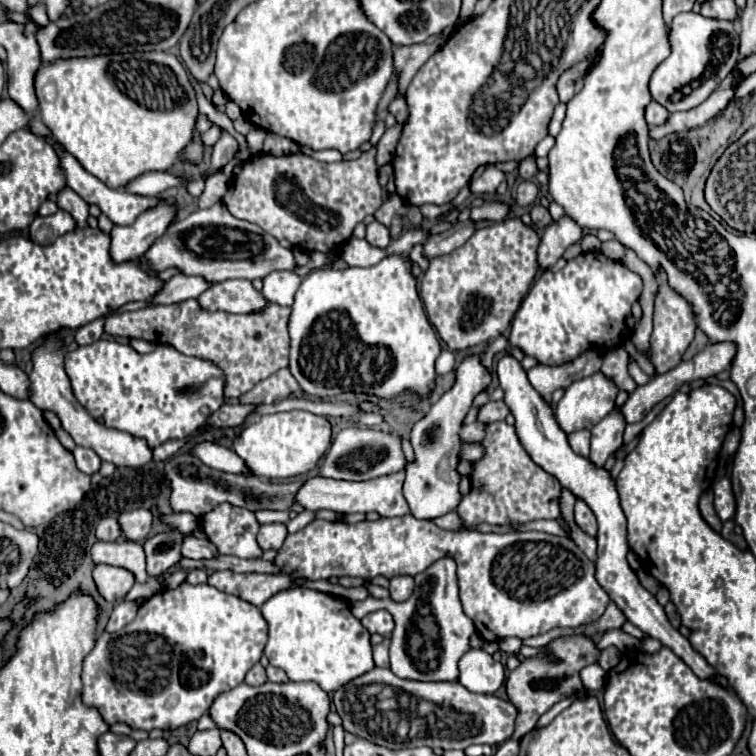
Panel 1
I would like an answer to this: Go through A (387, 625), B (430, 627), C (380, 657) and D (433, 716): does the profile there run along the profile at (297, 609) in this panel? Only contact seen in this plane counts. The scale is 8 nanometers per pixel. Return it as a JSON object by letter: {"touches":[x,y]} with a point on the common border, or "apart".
{"A":{"touches":[364,626]},"B":{"touches":[352,612]},"C":{"touches":[372,656]},"D":{"touches":[352,680]}}

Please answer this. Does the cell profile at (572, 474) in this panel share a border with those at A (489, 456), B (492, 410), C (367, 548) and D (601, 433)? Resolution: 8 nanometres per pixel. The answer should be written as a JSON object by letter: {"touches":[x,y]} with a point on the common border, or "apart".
{"A":{"touches":[533,460]},"B":{"touches":[507,406]},"C":{"touches":[600,584]},"D":{"touches":[594,463]}}

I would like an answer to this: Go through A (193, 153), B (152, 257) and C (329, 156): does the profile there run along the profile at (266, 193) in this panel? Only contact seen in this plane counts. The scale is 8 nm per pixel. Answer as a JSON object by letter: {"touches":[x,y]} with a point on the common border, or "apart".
{"A":"apart","B":{"touches":[248,221]},"C":{"touches":[319,160]}}

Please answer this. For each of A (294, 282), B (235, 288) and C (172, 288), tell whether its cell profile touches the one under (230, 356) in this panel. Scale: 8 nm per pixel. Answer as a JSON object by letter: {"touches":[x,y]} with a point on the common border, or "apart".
{"A":{"touches":[280,304]},"B":{"touches":[231,312]},"C":{"touches":[174,302]}}

